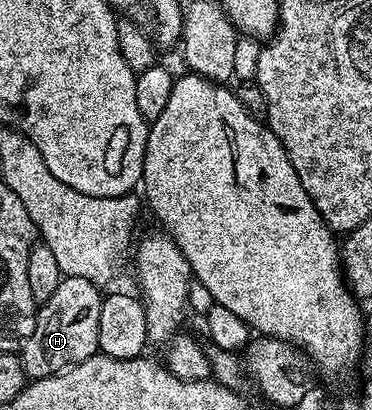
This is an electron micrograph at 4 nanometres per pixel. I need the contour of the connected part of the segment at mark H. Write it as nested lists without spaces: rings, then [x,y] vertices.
[[[83,277],[62,278],[59,289],[51,293],[49,299],[40,304],[35,321],[35,329],[31,337],[27,337],[20,348],[21,364],[25,367],[25,374],[30,380],[45,379],[48,375],[57,375],[61,371],[68,371],[76,363],[87,361],[99,351],[99,309],[103,298],[102,288],[96,287],[91,281]]]

